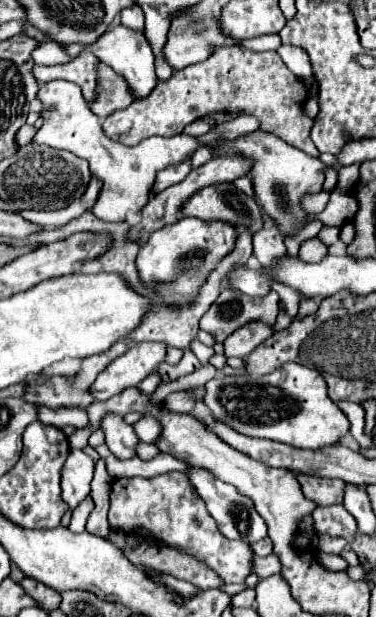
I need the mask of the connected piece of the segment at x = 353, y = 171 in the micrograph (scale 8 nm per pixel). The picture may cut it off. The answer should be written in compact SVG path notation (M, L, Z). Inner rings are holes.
M359 163L341 167L337 171L337 187L353 187L357 183L357 177L359 177Z

